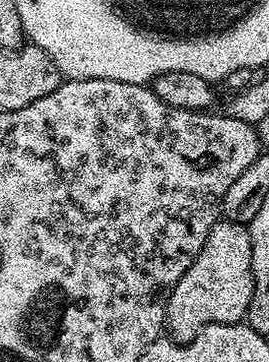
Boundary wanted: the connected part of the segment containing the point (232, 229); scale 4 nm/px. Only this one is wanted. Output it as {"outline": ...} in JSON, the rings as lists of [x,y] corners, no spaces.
{"outline":[[[218,220],[210,228],[210,236],[206,236],[202,252],[170,292],[164,313],[167,333],[175,341],[186,343],[210,324],[240,322],[248,313],[253,292],[252,245],[247,225]]]}

